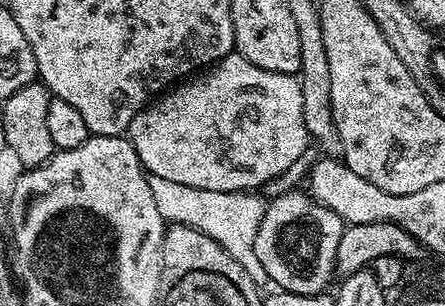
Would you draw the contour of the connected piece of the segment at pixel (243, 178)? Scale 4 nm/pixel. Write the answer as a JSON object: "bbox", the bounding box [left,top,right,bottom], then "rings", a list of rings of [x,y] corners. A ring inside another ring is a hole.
{"bbox":[128,51,312,192],"rings":[[[236,51],[209,65],[201,74],[175,83],[141,108],[136,118],[132,118],[128,139],[149,175],[159,175],[198,190],[224,192],[261,189],[261,184],[284,175],[312,144],[304,126],[301,79],[297,75],[260,70],[260,66],[252,66],[248,58]]]}

